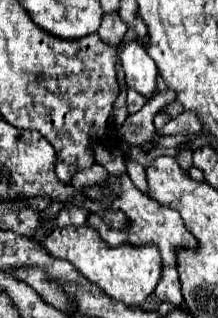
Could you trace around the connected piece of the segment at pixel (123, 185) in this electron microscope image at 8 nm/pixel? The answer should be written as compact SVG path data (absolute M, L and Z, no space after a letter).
M110 176L108 188L110 188L112 194L114 194L114 206L128 216L130 228L126 228L126 230L112 230L112 232L106 230L106 232L104 232L102 222L94 222L94 216L88 218L88 224L90 224L92 228L96 228L98 234L100 234L110 246L122 246L122 244L132 244L132 246L156 244L156 246L158 246L158 252L160 252L160 256L162 256L162 264L164 264L164 266L174 266L174 264L178 266L176 254L178 254L180 248L190 248L190 250L196 250L196 248L198 248L196 238L186 230L186 226L182 224L180 214L178 214L176 210L172 210L172 208L162 206L160 202L152 200L150 196L142 194L142 192L132 184L132 180L130 180L128 176L120 176L120 178Z

